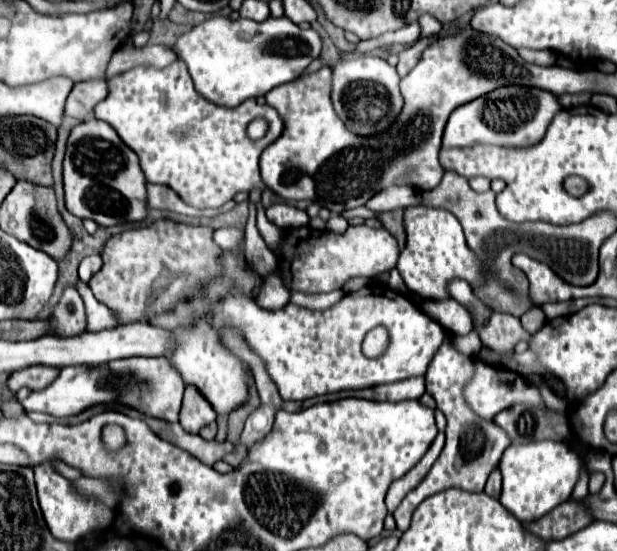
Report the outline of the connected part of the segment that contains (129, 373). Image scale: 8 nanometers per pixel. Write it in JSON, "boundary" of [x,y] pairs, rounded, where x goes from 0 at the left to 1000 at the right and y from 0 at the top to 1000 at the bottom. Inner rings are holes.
{"boundary":[[[207,648],[159,666],[100,666],[88,695],[81,695],[68,710],[52,710],[36,735],[42,746],[68,746],[91,757],[110,757],[136,746],[152,731],[182,731],[182,724],[188,724],[191,731],[211,735],[237,753],[259,757],[269,764],[288,764],[295,713],[298,691],[292,677],[279,670],[269,648]]]}

